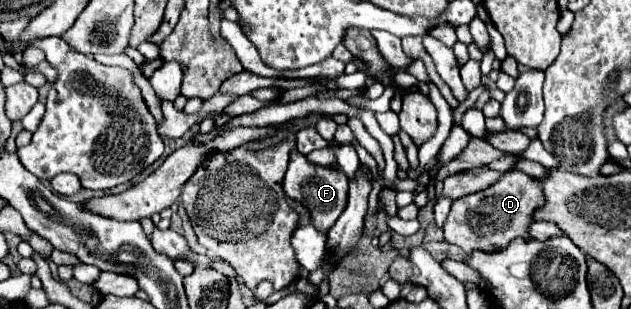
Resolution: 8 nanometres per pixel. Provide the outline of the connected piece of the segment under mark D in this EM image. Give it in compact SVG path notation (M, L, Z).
M513 169L505 173L505 177L495 183L495 187L453 201L451 213L443 225L445 241L461 247L465 253L471 253L475 249L479 251L503 249L503 245L507 245L517 237L529 239L527 227L533 223L531 213L541 203L543 203L543 191L539 181L525 175L523 171Z

